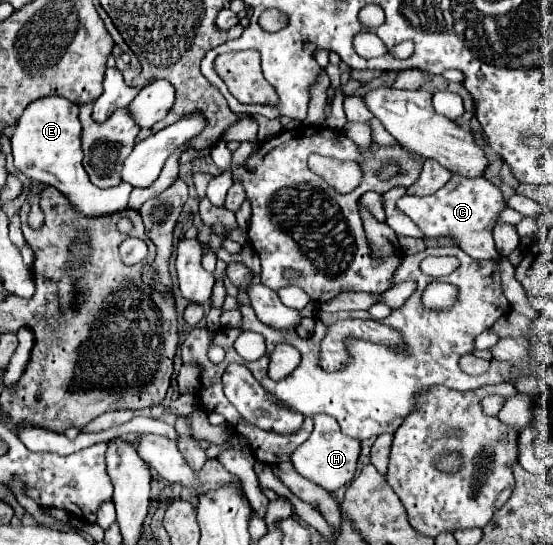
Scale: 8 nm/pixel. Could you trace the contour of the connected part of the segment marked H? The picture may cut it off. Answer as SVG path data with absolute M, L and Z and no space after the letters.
M315 415L315 429L309 437L309 443L303 443L293 455L291 455L291 463L297 469L297 473L305 479L311 479L313 483L317 483L319 487L323 487L325 491L333 493L339 487L351 483L351 479L355 477L357 471L357 461L359 461L359 453L361 453L361 441L347 437L341 433L337 421L329 415Z

